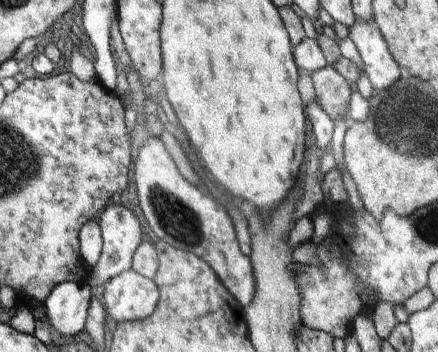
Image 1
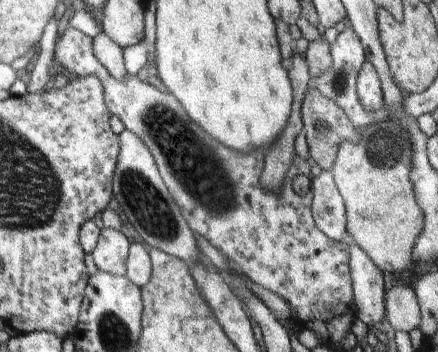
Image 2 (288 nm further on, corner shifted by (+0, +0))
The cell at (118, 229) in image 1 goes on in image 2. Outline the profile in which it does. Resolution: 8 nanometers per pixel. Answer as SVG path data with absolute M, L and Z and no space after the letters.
M103 228L99 232L97 246L91 252L91 260L97 268L97 272L107 272L113 276L125 276L129 244L131 242L123 236L121 230Z

